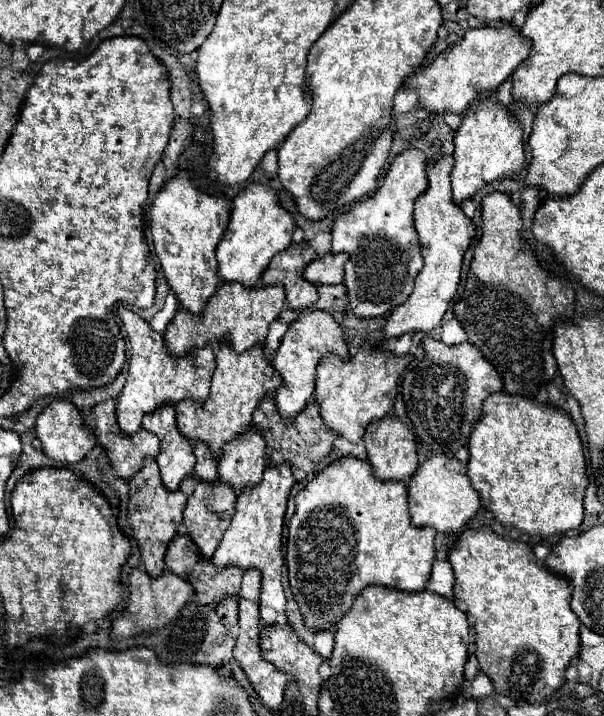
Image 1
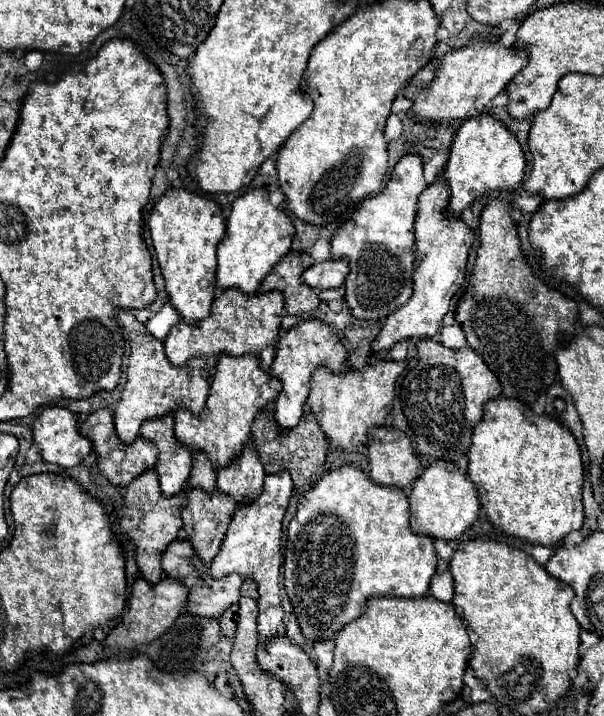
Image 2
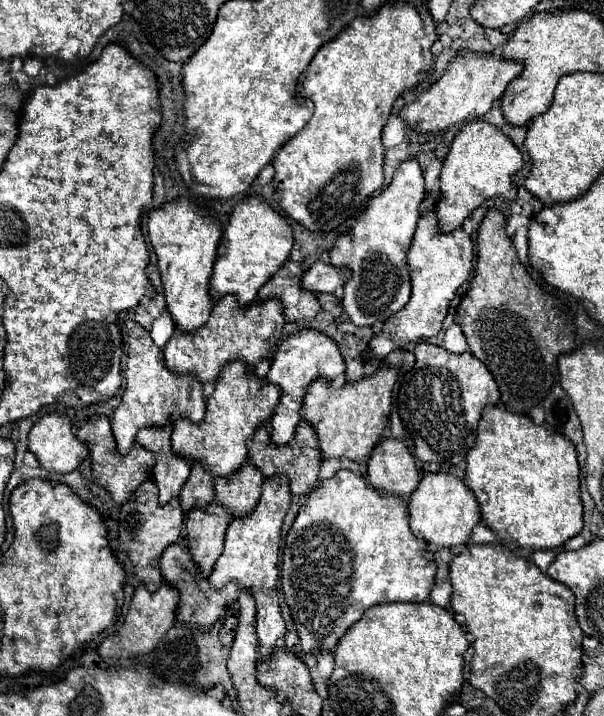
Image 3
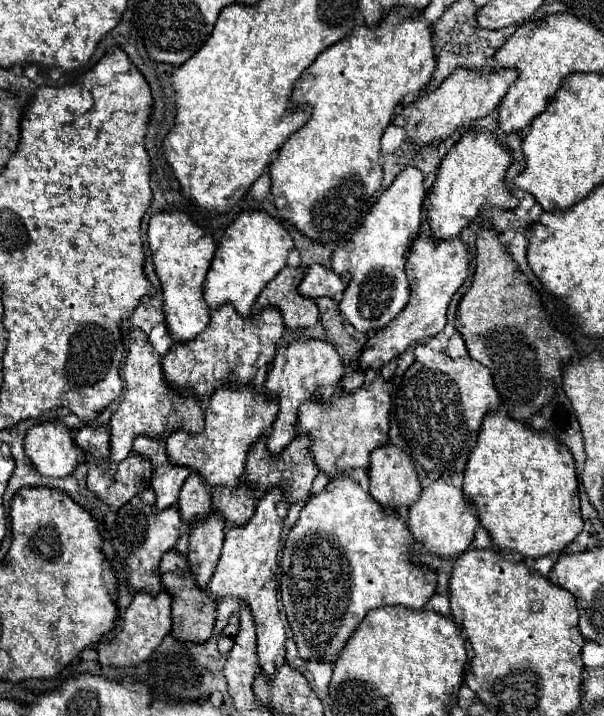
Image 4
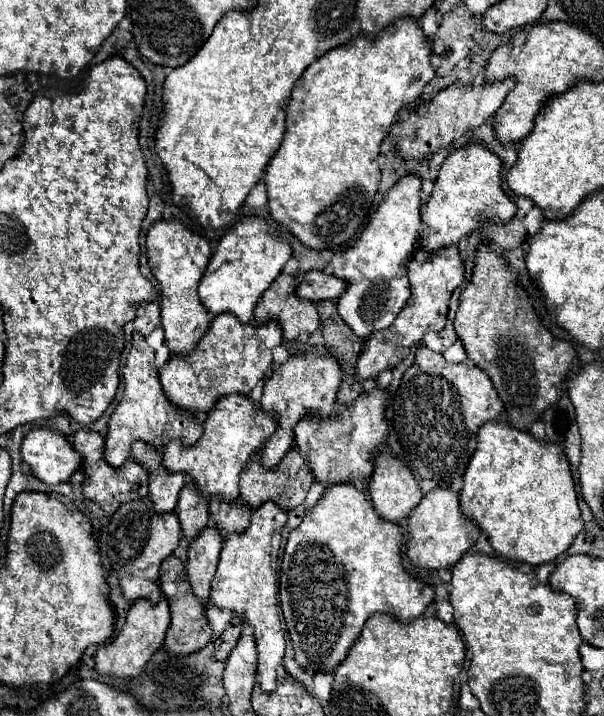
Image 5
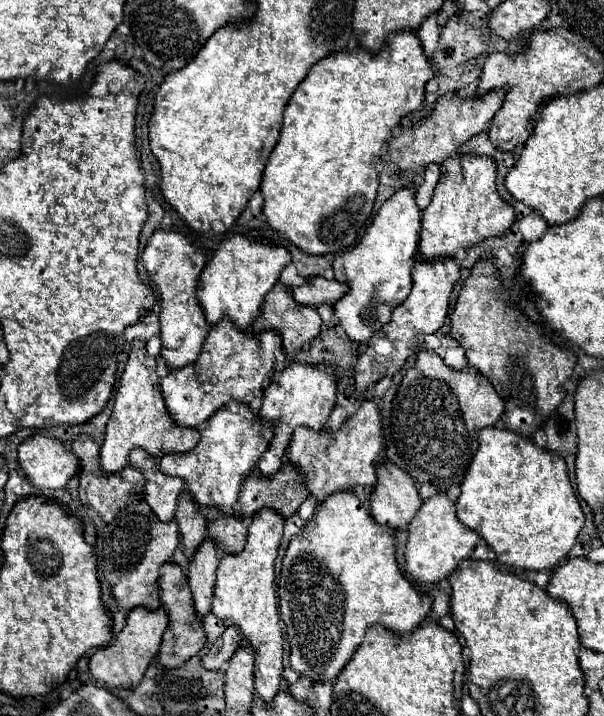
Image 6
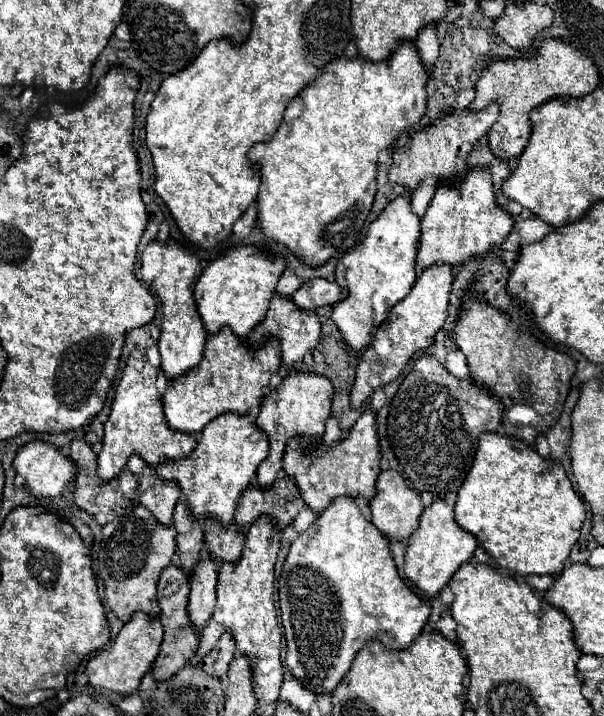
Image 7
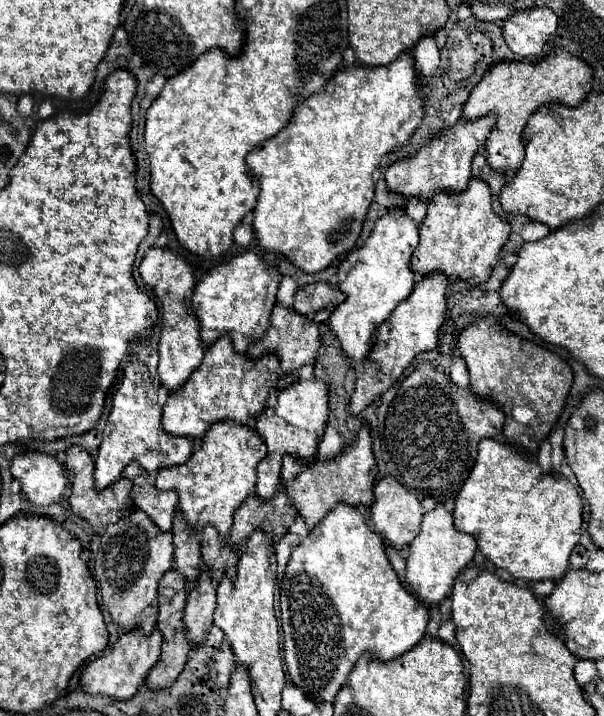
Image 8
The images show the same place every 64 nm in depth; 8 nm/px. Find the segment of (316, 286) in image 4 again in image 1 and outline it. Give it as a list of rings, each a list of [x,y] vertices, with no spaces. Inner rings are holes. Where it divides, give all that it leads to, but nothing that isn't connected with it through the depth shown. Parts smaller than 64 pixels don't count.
[[[326,252],[322,258],[316,258],[306,266],[304,278],[308,278],[316,286],[320,286],[320,284],[340,284],[342,276],[344,276],[346,260],[348,260],[346,254]]]

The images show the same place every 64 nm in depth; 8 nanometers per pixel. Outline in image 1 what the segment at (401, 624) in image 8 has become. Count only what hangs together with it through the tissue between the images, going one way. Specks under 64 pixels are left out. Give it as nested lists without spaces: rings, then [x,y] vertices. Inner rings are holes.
[[[344,456],[334,460],[332,464],[328,464],[324,470],[320,470],[298,494],[296,494],[296,512],[292,516],[292,520],[288,522],[288,552],[286,552],[286,564],[288,564],[288,578],[290,578],[290,586],[294,592],[294,598],[300,606],[300,612],[304,616],[304,622],[310,630],[318,632],[324,628],[334,628],[340,618],[350,610],[352,600],[358,592],[362,592],[366,586],[372,584],[380,584],[380,586],[392,586],[398,590],[406,590],[406,592],[420,592],[426,588],[426,582],[430,578],[432,572],[432,562],[434,562],[434,538],[436,538],[436,530],[434,528],[416,528],[410,524],[410,514],[408,514],[408,490],[404,482],[382,482],[378,478],[374,478],[372,466],[368,460],[360,460],[356,456]]]

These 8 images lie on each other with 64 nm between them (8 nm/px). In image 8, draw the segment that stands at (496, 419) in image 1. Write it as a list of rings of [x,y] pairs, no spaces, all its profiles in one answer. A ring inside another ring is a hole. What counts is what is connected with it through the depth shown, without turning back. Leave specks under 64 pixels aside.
[[[484,438],[478,446],[476,464],[464,482],[460,494],[456,496],[454,526],[476,538],[478,550],[494,562],[496,568],[508,570],[514,578],[532,580],[560,580],[568,570],[568,558],[572,548],[580,540],[582,528],[582,500],[574,486],[564,480],[564,476],[554,472],[544,472],[540,464],[526,458],[524,452],[508,442],[496,438]]]

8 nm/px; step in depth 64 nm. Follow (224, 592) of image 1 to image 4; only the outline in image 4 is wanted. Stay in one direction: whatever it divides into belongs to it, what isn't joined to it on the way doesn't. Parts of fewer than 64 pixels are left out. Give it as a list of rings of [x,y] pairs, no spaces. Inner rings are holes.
[[[176,548],[168,550],[162,556],[160,562],[160,576],[162,576],[162,584],[164,588],[170,592],[172,596],[172,634],[178,636],[178,640],[186,640],[186,642],[204,642],[212,636],[212,628],[216,622],[216,606],[218,600],[210,598],[206,590],[202,590],[188,566],[186,556],[182,556]]]

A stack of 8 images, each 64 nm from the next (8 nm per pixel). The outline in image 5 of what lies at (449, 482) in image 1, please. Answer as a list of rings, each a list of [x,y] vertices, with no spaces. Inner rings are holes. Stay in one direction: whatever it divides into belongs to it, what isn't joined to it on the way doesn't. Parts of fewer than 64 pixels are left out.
[[[438,486],[432,492],[424,494],[420,504],[408,516],[408,558],[414,566],[424,570],[440,570],[456,564],[476,542],[480,528],[460,512],[460,496],[452,488]]]

